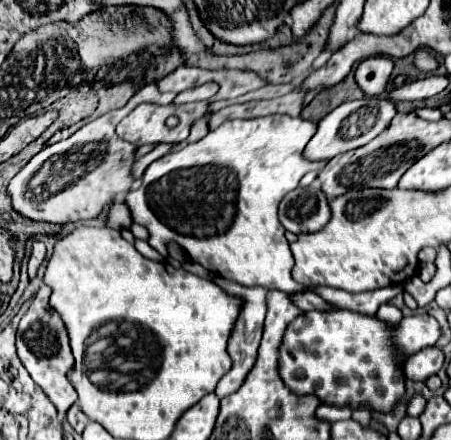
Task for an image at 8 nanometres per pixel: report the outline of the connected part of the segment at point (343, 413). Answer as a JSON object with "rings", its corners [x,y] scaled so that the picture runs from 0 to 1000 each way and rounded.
{"rings":[[[716,916],[712,934],[703,930],[703,943],[725,957],[752,957],[752,952],[778,952],[778,920],[743,920],[743,916]]]}

